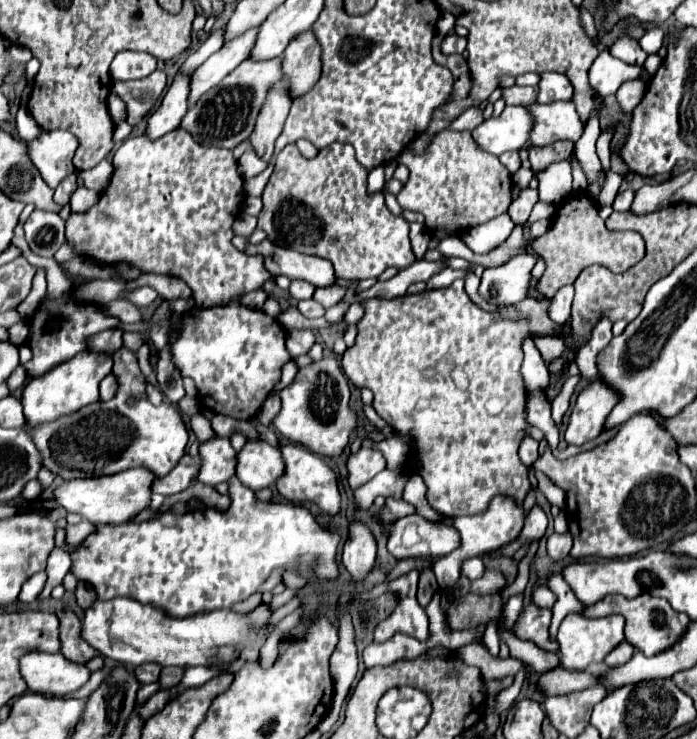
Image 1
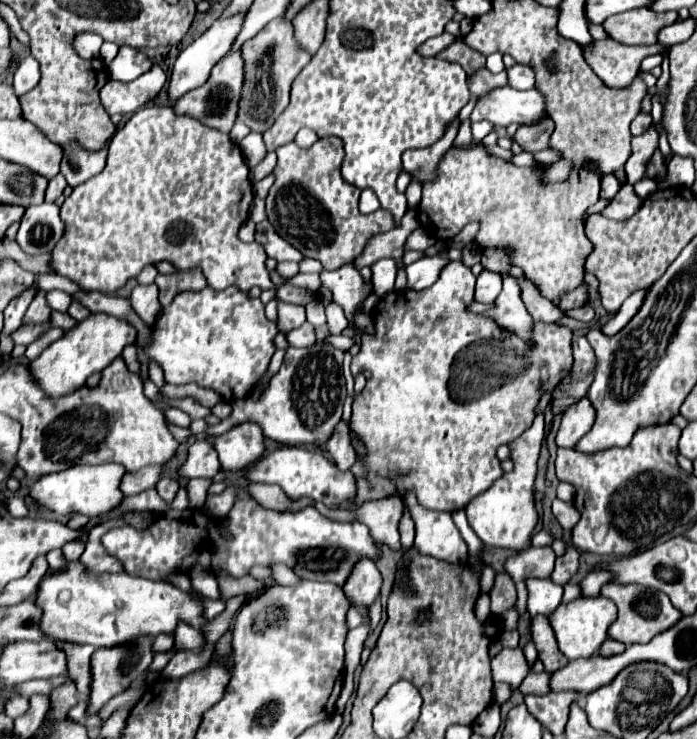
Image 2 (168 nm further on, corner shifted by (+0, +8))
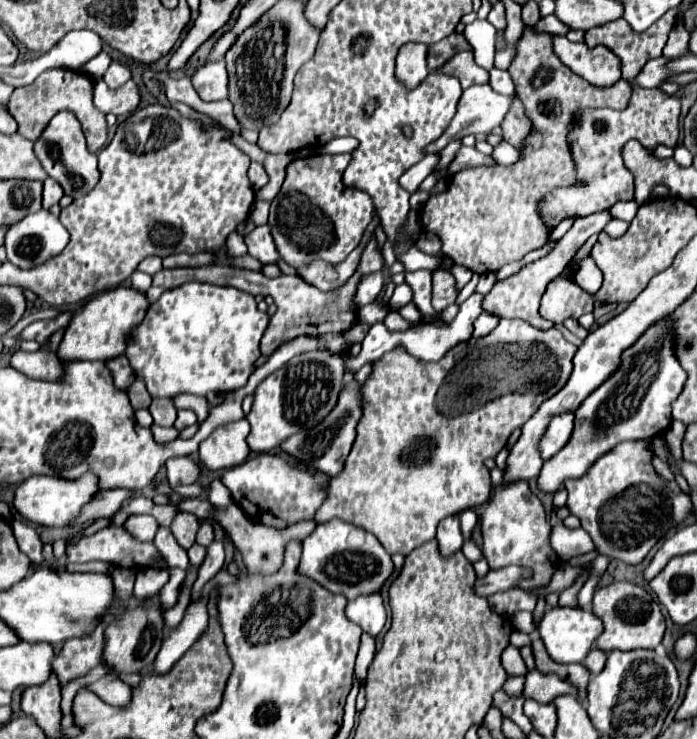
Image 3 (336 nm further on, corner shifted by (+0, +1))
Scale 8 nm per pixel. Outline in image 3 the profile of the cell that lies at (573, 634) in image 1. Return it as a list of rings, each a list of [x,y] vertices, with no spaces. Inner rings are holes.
[[[554,607],[548,609],[540,623],[538,623],[540,637],[546,645],[546,651],[550,657],[558,663],[582,663],[586,653],[590,653],[596,637],[602,633],[602,621],[594,617],[590,611],[584,609],[574,609],[574,607]]]

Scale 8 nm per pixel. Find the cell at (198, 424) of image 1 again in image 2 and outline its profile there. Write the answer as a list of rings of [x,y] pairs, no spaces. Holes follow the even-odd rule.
[[[168,408],[168,410],[164,412],[164,416],[166,416],[166,420],[170,420],[170,422],[172,422],[172,424],[176,424],[176,426],[190,428],[192,418],[190,418],[184,410],[180,410],[180,408]]]

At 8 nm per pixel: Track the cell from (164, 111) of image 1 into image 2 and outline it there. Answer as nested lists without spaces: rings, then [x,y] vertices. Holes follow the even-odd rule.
[[[238,14],[234,18],[228,20],[216,20],[200,38],[196,38],[176,60],[172,76],[170,76],[170,86],[168,86],[168,98],[172,104],[176,104],[186,92],[202,86],[208,78],[210,78],[210,70],[212,66],[230,50],[232,42],[234,42],[234,34],[238,34],[238,26],[242,26],[242,18],[244,14]]]

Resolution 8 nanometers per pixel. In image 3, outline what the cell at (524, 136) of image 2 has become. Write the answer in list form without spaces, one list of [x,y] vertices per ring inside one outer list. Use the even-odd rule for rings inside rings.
[[[518,97],[512,99],[510,111],[506,113],[506,117],[500,123],[500,127],[502,127],[504,141],[508,141],[510,145],[514,145],[516,149],[522,147],[522,141],[524,141],[526,133],[530,133],[532,125],[530,125],[530,119],[526,117],[524,107],[522,107],[522,101]]]

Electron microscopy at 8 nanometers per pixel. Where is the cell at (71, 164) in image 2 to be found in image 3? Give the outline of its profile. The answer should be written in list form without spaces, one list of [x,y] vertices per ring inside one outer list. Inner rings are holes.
[[[60,111],[48,121],[42,135],[34,141],[34,155],[40,161],[42,169],[52,179],[56,179],[62,185],[64,193],[70,195],[72,199],[88,195],[100,179],[98,159],[96,159],[96,155],[92,155],[86,149],[86,141],[84,141],[84,133],[80,129],[80,121],[70,111]]]

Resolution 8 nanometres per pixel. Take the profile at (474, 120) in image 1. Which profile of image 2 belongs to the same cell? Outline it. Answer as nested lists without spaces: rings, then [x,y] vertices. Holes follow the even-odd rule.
[[[454,118],[450,124],[446,124],[442,138],[436,140],[432,146],[406,150],[402,154],[404,170],[414,174],[420,182],[432,180],[434,178],[434,164],[438,164],[438,158],[452,146],[452,142],[454,142],[454,138],[458,134],[458,126],[460,126],[460,120]]]

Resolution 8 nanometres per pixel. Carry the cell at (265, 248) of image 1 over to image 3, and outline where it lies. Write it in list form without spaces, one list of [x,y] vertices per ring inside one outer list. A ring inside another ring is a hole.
[[[260,225],[254,231],[250,231],[244,237],[244,241],[246,241],[246,247],[248,247],[248,255],[258,259],[260,263],[276,263],[280,259],[276,249],[274,249],[274,241],[270,237],[268,225]]]

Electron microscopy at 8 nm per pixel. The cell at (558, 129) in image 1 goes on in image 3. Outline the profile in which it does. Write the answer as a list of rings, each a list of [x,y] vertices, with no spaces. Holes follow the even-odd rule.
[[[472,85],[464,89],[456,105],[456,115],[450,121],[446,133],[442,133],[438,141],[426,145],[424,153],[438,153],[442,147],[446,147],[446,143],[462,139],[464,135],[488,135],[502,123],[502,117],[506,117],[510,101],[510,97],[494,93],[490,85]]]

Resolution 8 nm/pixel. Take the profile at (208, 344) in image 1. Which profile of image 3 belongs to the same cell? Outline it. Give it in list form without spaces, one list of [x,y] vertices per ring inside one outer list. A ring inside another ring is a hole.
[[[192,281],[192,283],[184,283],[184,285],[180,285],[180,287],[174,287],[174,289],[164,291],[164,295],[162,295],[156,303],[150,305],[150,309],[148,309],[144,321],[142,321],[138,327],[132,329],[132,333],[130,333],[128,341],[126,341],[126,353],[124,353],[124,355],[128,357],[130,367],[134,369],[136,377],[142,377],[142,381],[144,381],[144,385],[146,385],[146,389],[148,389],[148,393],[150,393],[152,399],[154,399],[154,397],[168,397],[168,399],[172,399],[172,397],[176,397],[176,395],[180,395],[180,393],[194,393],[194,395],[206,395],[206,393],[210,393],[210,391],[214,391],[214,393],[230,393],[230,391],[236,391],[236,389],[244,387],[246,381],[248,381],[248,377],[250,377],[250,373],[254,371],[254,361],[260,357],[258,345],[260,345],[260,339],[262,339],[262,335],[264,335],[264,331],[266,331],[268,319],[270,319],[270,317],[268,317],[266,313],[258,311],[256,301],[254,301],[252,295],[248,295],[248,293],[244,293],[244,291],[238,291],[238,289],[234,289],[234,287],[220,287],[220,285],[210,285],[210,283],[196,283],[196,281]]]

